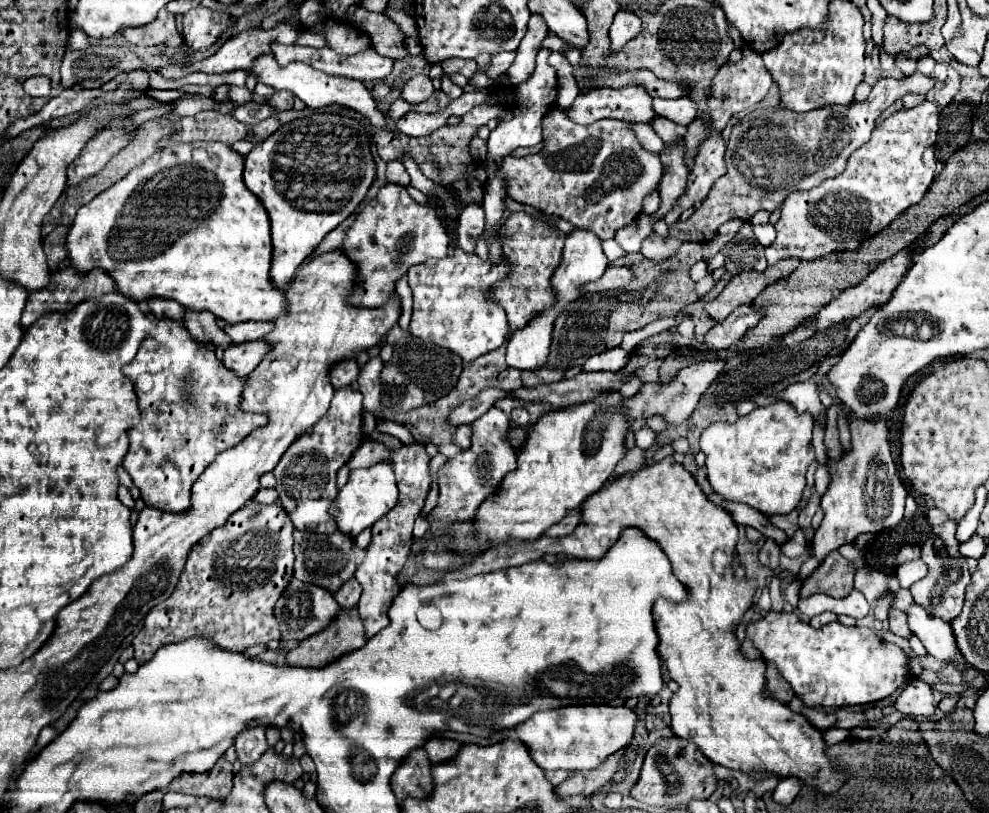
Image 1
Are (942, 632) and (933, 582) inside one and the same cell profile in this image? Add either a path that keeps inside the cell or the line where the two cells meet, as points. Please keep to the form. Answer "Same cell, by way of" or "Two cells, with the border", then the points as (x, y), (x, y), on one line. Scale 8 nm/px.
Two cells, with the border (914, 601), (916, 603), (919, 603), (924, 609), (926, 609), (926, 611), (929, 611), (934, 617), (939, 617), (944, 621), (950, 622)

